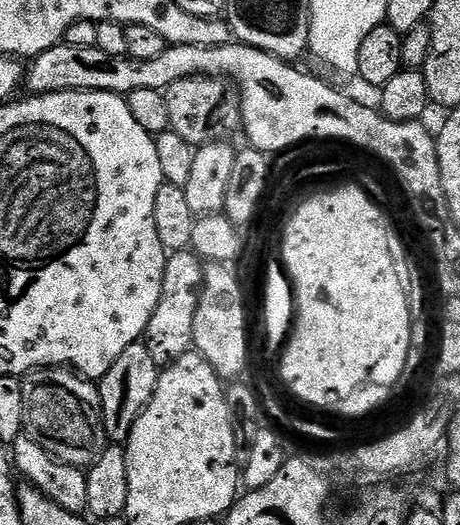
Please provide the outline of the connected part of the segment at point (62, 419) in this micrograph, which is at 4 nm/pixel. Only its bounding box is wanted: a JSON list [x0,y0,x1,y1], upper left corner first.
[21,367,107,465]

